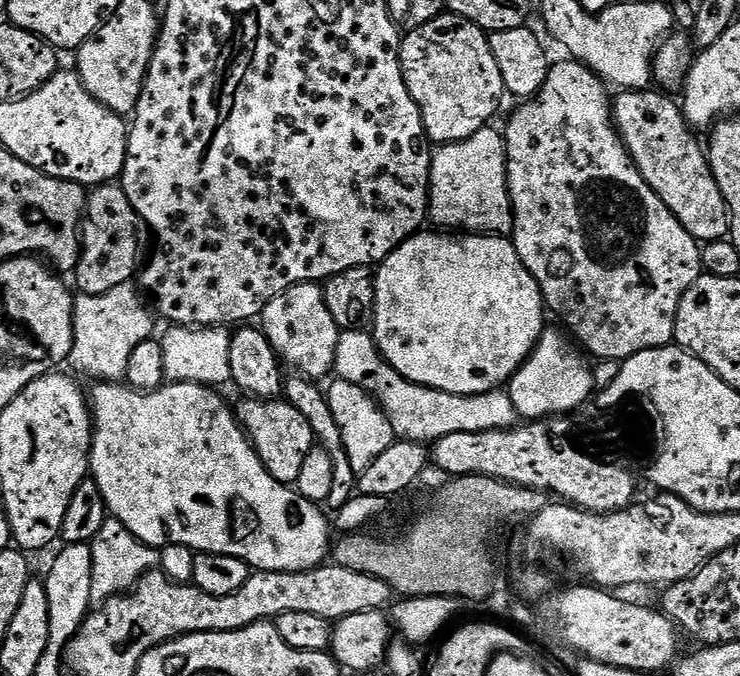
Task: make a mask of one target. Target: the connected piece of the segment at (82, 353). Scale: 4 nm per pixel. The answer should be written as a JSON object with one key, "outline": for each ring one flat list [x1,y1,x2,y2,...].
{"outline":[[133,283,116,286,106,294,86,295,79,293,72,304,74,344,71,346,69,365,90,376,93,381,117,383,127,377,127,363,131,351,139,343,153,337,153,313,144,308]]}

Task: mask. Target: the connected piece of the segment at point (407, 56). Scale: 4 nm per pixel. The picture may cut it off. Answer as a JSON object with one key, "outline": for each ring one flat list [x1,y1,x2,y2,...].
{"outline":[[445,14,426,22,426,26,413,28,400,42,400,69,408,87,410,98,420,111,424,123,424,135,433,145,453,144,473,136,489,123,488,120,500,108,500,99,506,93,502,82,502,70,494,62,494,54,488,45,488,36,484,29,461,16]]}

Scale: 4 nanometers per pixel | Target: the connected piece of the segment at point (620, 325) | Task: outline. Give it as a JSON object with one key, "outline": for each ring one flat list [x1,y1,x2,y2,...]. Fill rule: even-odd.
{"outline":[[564,58,564,61,562,61,561,64,553,63,551,67,549,67,548,77,546,78,546,82,540,88,540,91,537,92,535,96,531,97,527,103,525,103,528,105,526,105,521,112,516,112,509,118,508,125,503,125,502,131,504,134,504,145,506,146,506,158,508,159,508,193,512,199,512,230,510,233,510,239,516,248,518,258,522,258,522,262,526,266,526,270,530,270,532,277,540,283,540,293,544,296,544,303,547,311,551,313,551,315,553,312,553,314,565,324,563,327,571,333,574,337,575,343,579,345,579,347,583,349,589,357,596,356,595,359,597,361,619,360,621,362,628,362,631,361,633,356,647,354,651,348,667,348,673,343,676,335,676,315,678,314,678,306,682,302,682,298,686,294,686,290,689,286,691,286,702,274,702,265,700,263,702,248,696,239,694,239,694,237,689,234,682,224,674,218,672,211,668,209,664,203,662,203,656,194,654,194,652,187,644,181,642,174,636,169,636,163,632,161,632,156,626,150,626,146,623,142,621,142,620,133,616,131,616,125,610,115,610,95,608,96,608,91,610,91,609,85,593,73,587,65,580,63,578,60,573,58]]}

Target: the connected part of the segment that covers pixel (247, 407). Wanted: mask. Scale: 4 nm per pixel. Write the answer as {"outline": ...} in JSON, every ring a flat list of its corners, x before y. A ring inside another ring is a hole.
{"outline":[[244,398,240,405,235,405,234,411,236,419,239,420,241,428,248,433,248,441,266,466,266,470,270,470,270,474,278,482,295,485,298,474,302,471,302,462,306,462,314,447,310,422,306,422,306,418,302,418,302,414,294,410,294,406,283,398]]}

